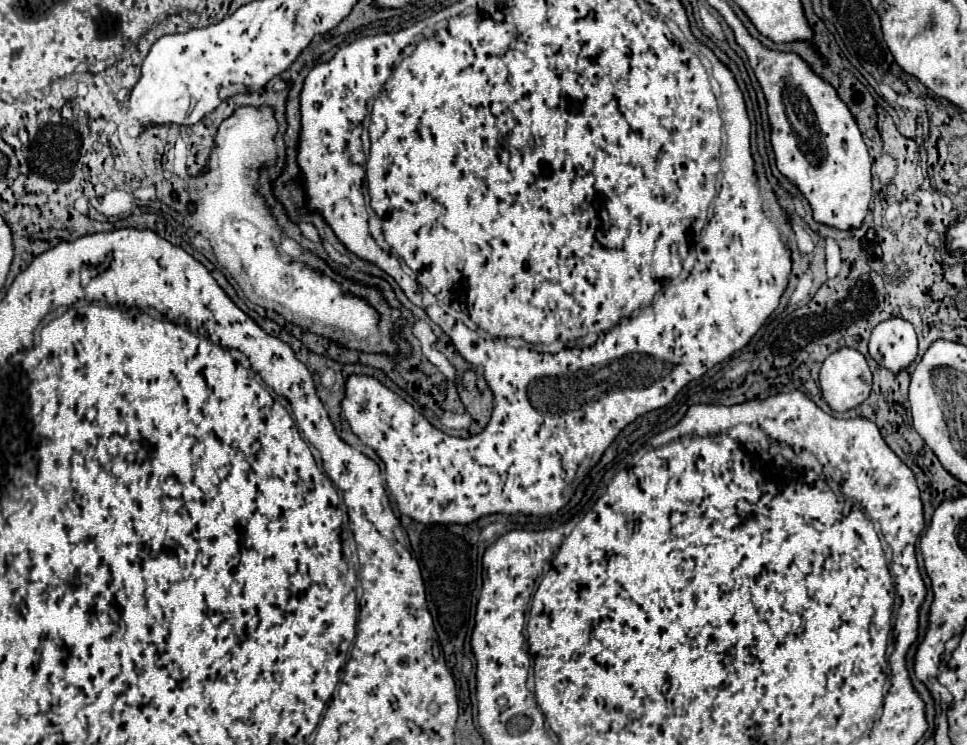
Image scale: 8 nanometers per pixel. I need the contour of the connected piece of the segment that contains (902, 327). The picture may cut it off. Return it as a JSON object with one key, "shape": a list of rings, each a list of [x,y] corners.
{"shape":[[[890,318],[880,322],[868,342],[870,356],[878,366],[890,372],[900,372],[910,366],[918,354],[918,340],[914,326],[904,318]]]}

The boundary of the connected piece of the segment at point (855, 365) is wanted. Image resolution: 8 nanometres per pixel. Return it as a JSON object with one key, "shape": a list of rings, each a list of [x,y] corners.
{"shape":[[[840,348],[830,354],[820,370],[822,398],[836,412],[846,412],[862,404],[872,386],[866,358],[854,348]]]}

